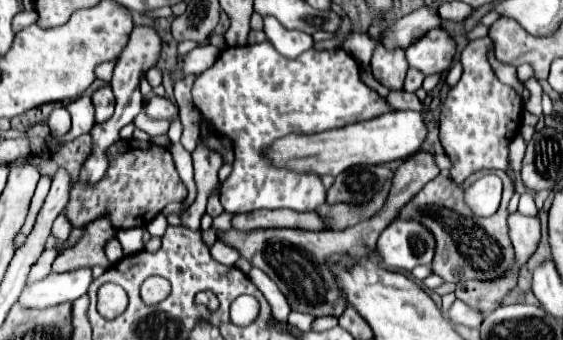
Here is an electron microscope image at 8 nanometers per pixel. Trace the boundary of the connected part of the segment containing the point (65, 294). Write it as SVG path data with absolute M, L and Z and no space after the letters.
M77 269L71 273L51 273L23 289L17 303L27 309L45 309L59 303L73 303L87 293L91 285L91 269Z

